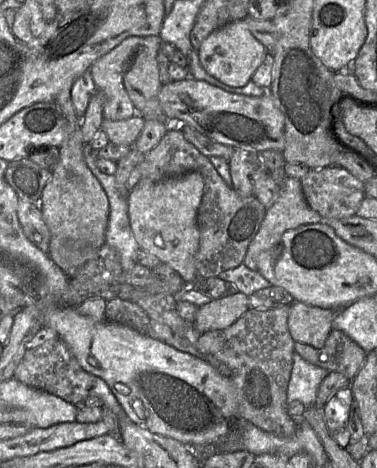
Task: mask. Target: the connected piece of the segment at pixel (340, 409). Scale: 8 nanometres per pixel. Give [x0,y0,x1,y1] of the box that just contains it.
[321,387,354,448]

